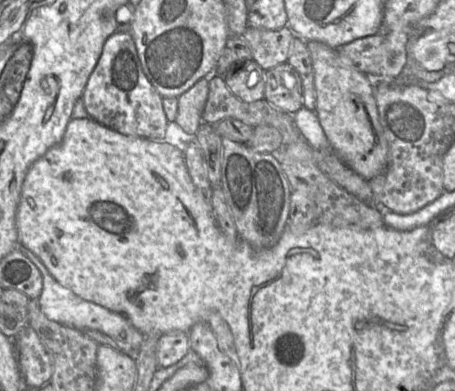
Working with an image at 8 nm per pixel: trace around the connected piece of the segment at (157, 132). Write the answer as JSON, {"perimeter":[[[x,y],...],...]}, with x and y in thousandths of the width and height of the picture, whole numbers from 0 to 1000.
{"perimeter":[[[257,77],[233,100],[178,251],[198,302],[266,343],[334,358],[358,358],[365,348],[371,309],[358,279],[358,248],[314,184],[286,82]]]}

